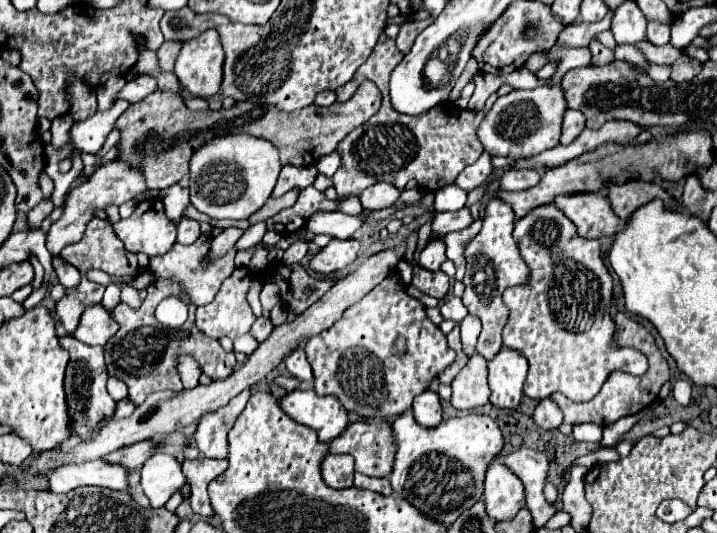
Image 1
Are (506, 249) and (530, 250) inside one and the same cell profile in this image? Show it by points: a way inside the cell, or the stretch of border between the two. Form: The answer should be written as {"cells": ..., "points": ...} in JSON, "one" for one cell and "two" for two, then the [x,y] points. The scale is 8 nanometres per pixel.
{"cells":"two","points":[[506,304],[504,293],[512,287],[526,286],[530,283],[531,277],[531,269],[521,258],[521,253],[513,238],[516,221]]}

